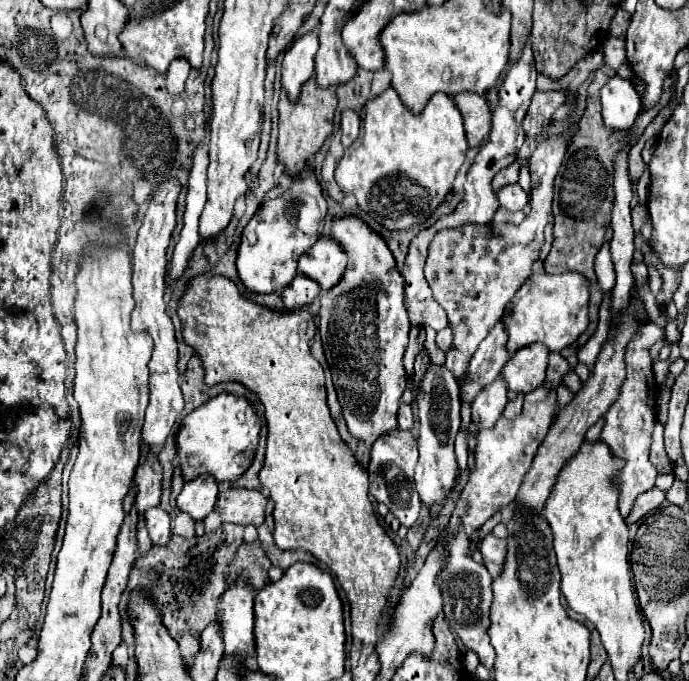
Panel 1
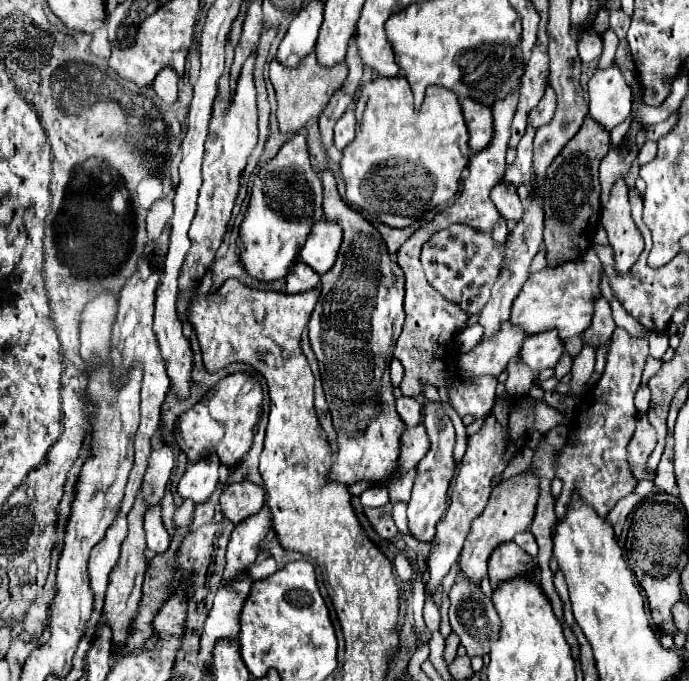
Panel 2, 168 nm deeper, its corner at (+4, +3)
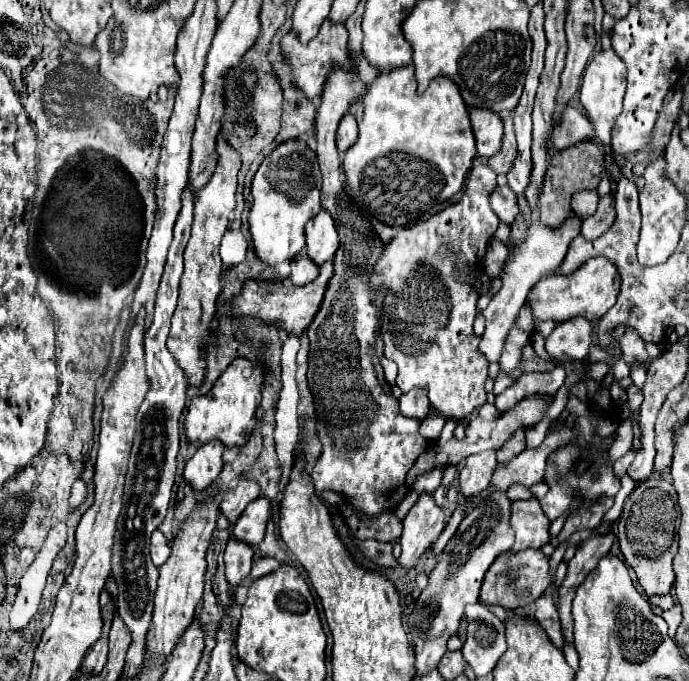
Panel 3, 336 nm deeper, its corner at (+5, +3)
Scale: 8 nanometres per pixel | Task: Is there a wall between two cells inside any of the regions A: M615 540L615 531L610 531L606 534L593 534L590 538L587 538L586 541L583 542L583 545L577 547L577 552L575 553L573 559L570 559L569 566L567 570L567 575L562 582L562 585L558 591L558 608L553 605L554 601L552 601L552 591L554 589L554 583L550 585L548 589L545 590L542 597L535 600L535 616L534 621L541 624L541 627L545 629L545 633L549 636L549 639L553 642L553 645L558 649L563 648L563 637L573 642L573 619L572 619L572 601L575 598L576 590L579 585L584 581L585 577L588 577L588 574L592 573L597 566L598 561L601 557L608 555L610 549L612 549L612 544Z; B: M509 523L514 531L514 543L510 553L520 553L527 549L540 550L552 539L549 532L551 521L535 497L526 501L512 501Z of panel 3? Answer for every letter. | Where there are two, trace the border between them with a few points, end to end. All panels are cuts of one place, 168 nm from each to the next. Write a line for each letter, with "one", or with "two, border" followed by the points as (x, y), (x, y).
A: two, border (557, 608), (561, 633), (564, 636)
B: one

